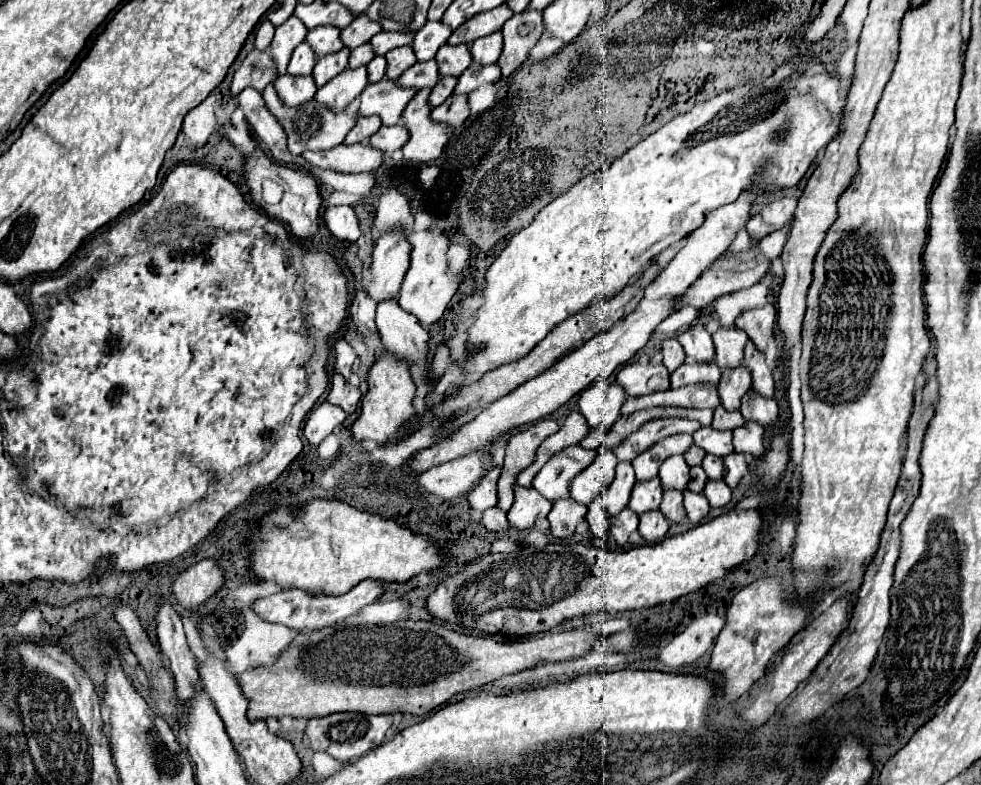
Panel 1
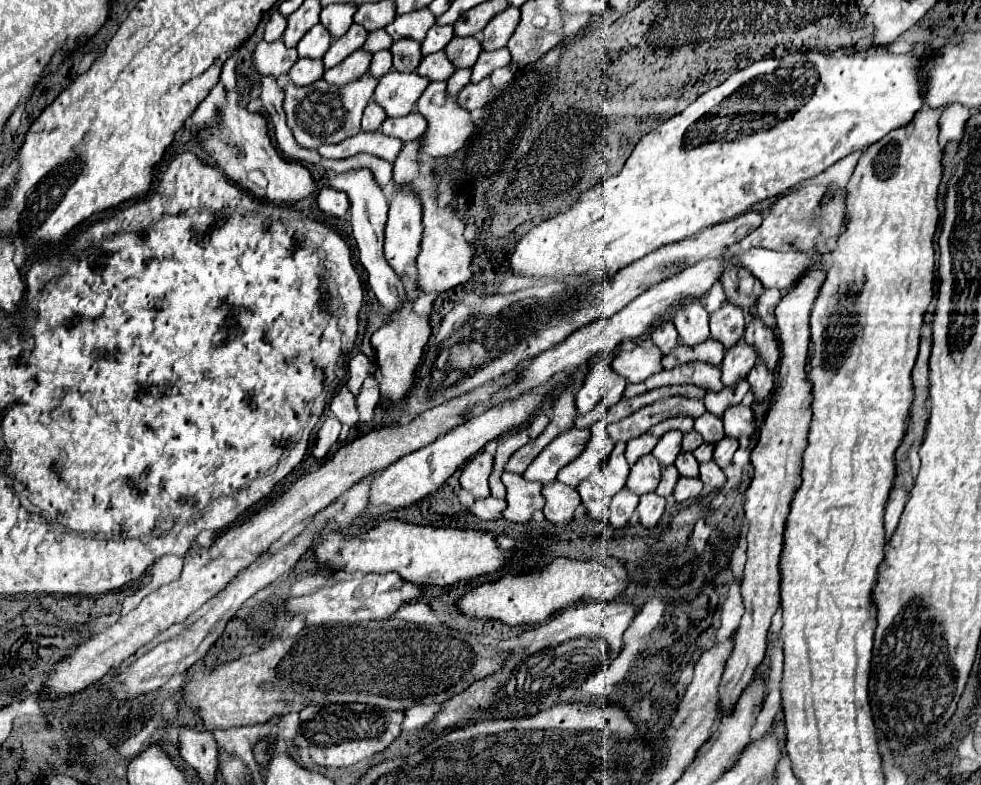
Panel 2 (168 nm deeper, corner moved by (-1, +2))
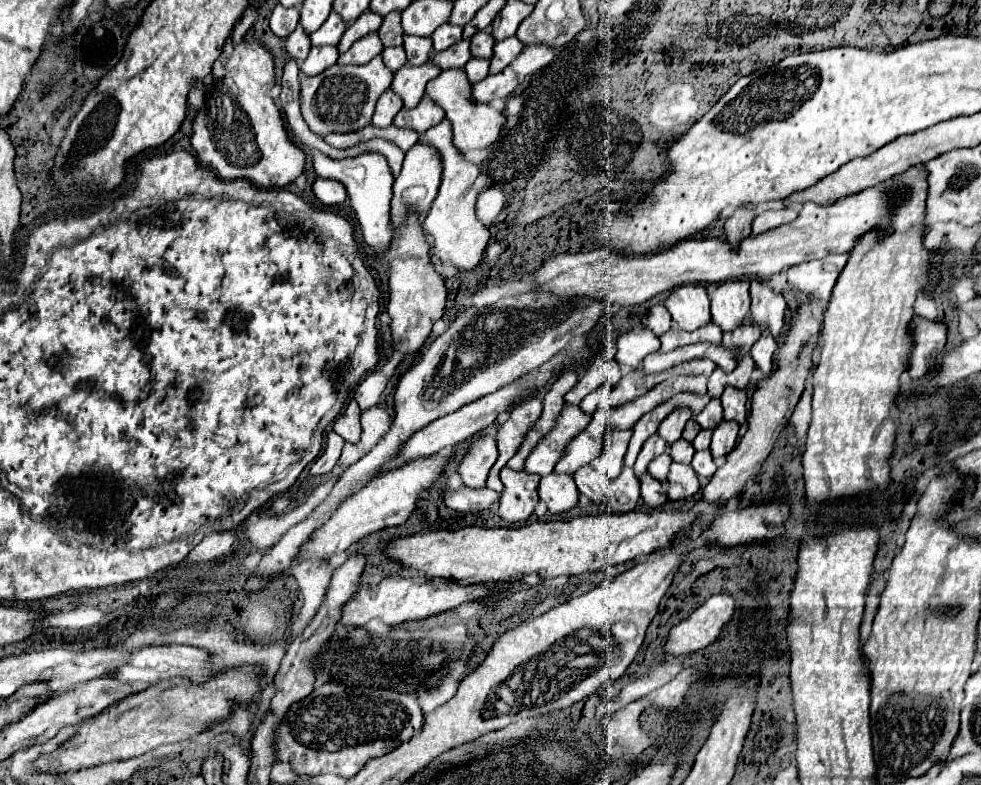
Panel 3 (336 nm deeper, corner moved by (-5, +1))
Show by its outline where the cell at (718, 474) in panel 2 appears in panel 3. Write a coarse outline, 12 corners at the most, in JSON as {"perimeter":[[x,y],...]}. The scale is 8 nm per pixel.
{"perimeter":[[710,450],[696,452],[692,458],[694,472],[708,480],[714,472]]}

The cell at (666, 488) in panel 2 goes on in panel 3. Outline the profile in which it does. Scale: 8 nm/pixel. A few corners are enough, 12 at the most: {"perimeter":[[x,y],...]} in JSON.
{"perimeter":[[664,452],[648,464],[656,480],[664,482],[672,460]]}

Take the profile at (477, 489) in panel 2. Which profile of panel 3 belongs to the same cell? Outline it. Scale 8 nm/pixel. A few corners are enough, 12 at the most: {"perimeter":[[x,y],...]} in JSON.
{"perimeter":[[474,438],[458,466],[468,488],[484,488],[498,458],[496,440]]}

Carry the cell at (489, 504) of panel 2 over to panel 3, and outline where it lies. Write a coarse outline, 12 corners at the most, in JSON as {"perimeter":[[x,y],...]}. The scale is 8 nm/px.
{"perimeter":[[490,488],[444,490],[444,504],[458,512],[482,512],[498,502]]}

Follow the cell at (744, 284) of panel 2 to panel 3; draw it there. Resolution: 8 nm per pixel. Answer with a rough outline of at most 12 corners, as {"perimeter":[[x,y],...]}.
{"perimeter":[[740,206],[724,224],[724,236],[736,246],[750,234],[756,214]]}

